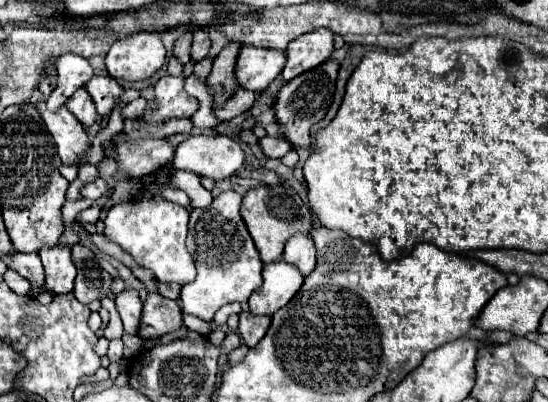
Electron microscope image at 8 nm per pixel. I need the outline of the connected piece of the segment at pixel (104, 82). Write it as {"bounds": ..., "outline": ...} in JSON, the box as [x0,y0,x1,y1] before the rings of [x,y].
{"bounds":[85,76,123,116],"outline":[[[93,76],[87,84],[85,90],[91,94],[99,116],[109,114],[113,110],[113,104],[117,102],[117,98],[121,96],[123,88],[119,86],[119,82],[111,76]]]}

